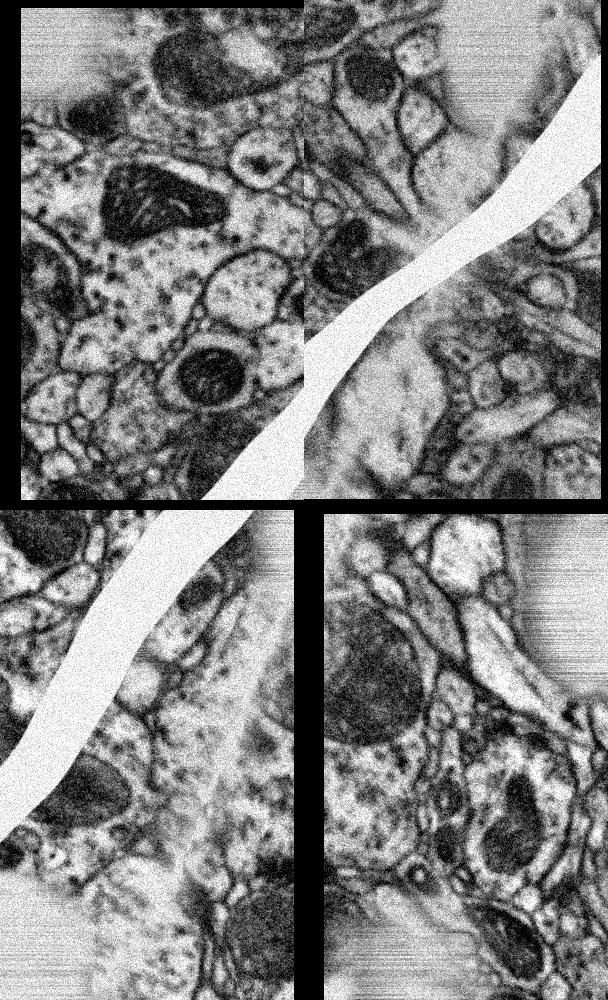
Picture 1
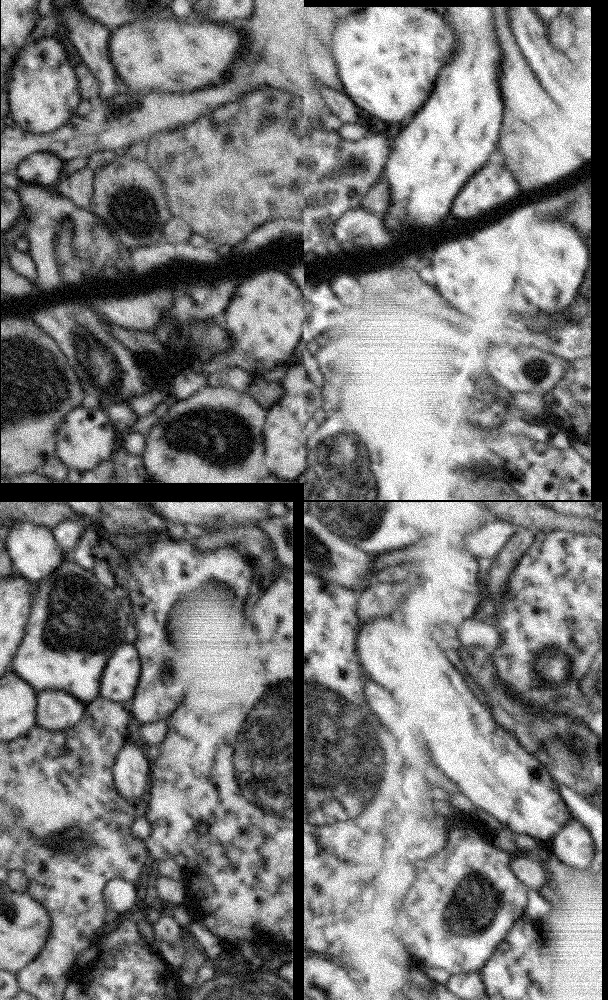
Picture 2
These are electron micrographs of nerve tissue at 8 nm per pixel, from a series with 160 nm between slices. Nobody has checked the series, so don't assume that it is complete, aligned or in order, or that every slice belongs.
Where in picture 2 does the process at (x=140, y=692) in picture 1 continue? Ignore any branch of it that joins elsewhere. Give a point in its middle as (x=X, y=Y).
(x=131, y=772)

